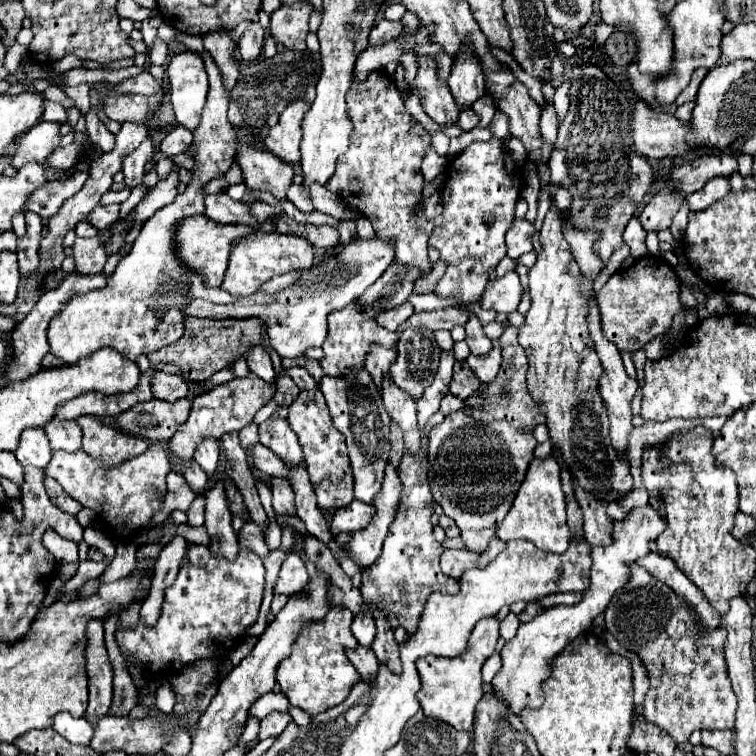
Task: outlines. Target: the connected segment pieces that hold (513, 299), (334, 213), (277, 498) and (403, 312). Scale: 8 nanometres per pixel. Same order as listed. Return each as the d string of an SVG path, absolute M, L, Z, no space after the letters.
M508 272L502 278L496 278L494 282L486 284L484 294L480 296L480 306L484 310L494 308L496 312L504 312L510 314L518 308L520 304L520 294L522 294L522 286L518 280L516 272Z
M314 184L314 188L310 188L310 196L312 196L314 208L318 212L324 212L336 220L350 220L352 218L352 210L348 210L346 204L342 200L338 200L338 196L332 194L330 190L326 190L324 186Z
M272 478L270 488L272 488L272 506L276 512L284 512L284 514L296 512L294 492L292 492L286 478Z
M406 302L406 304L402 304L400 308L394 308L394 310L386 310L386 312L382 312L376 320L378 320L378 324L380 324L382 328L396 332L398 326L400 326L406 318L410 318L412 314L414 314L414 306L412 306L410 302Z

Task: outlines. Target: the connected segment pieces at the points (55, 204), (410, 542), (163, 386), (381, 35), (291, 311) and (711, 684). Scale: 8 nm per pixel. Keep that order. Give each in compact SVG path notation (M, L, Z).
M78 171L72 178L64 180L64 182L46 182L42 184L38 190L34 190L26 204L24 210L32 210L36 214L40 214L44 220L48 220L50 216L54 216L60 210L60 206L64 204L70 196L74 196L84 182L88 180L88 171Z
M420 450L416 456L404 454L398 474L402 480L402 504L398 506L396 520L392 522L384 540L382 556L362 572L360 592L366 596L366 604L374 604L374 608L382 610L384 614L394 614L400 626L410 634L418 630L418 622L428 596L432 592L458 592L458 580L444 576L440 570L440 554L444 548L440 542L436 542L430 524L434 498L428 486L426 452Z
M158 372L150 384L154 388L154 398L158 400L176 402L190 394L190 384L182 376L174 376L168 372Z
M378 20L368 36L368 46L380 46L390 40L394 40L402 30L400 22L390 22L390 20Z
M378 236L358 238L356 242L342 246L330 262L302 272L292 286L280 290L274 296L268 296L266 292L256 292L254 296L240 298L232 304L212 304L206 300L194 300L184 308L184 312L188 316L214 320L258 316L258 320L262 320L262 324L266 326L270 346L284 358L296 358L312 346L322 346L326 338L328 312L340 310L354 302L362 292L366 292L370 284L374 284L374 280L378 280L378 276L382 276L382 272L392 264L392 260L394 244L378 240Z
M636 566L636 576L630 576L624 592L614 596L604 612L606 630L624 648L638 654L648 670L650 690L644 698L646 720L666 730L676 744L686 742L694 730L732 730L736 696L726 676L726 660L722 660L726 632L722 628L706 630L680 594L640 566Z

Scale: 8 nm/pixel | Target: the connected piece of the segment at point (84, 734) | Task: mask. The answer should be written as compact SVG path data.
M60 712L54 718L54 730L62 734L66 740L70 740L70 744L82 744L82 746L88 746L94 736L94 728L84 718L72 718L66 712Z

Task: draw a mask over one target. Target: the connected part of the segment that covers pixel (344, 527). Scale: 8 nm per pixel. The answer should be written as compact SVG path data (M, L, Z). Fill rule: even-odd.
M354 500L350 506L346 508L338 508L332 516L332 534L342 534L342 532L358 532L362 528L366 528L366 524L372 520L374 516L374 506Z

